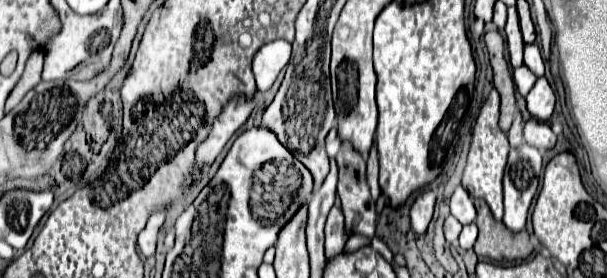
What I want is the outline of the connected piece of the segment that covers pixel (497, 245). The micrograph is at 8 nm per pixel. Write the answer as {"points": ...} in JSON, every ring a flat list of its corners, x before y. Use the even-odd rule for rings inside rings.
{"points":[[475,200,477,208,477,228,479,238,475,244,475,254,491,260,523,260,533,252,529,244,529,234,513,234,503,222,497,222,483,200],[525,246,525,248,523,248]]}

